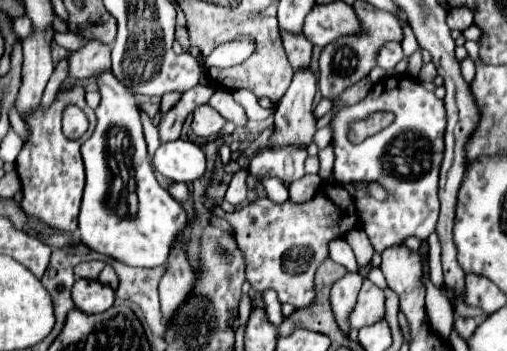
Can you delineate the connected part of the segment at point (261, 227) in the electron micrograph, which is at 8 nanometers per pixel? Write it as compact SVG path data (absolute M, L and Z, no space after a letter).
M326 184L310 202L294 204L286 200L284 204L274 204L268 198L258 198L226 216L226 220L236 232L242 256L246 256L246 280L250 286L256 292L274 290L280 302L300 308L314 300L312 280L316 268L328 256L328 242L346 236L358 226L358 212L340 184L332 184L332 188Z

